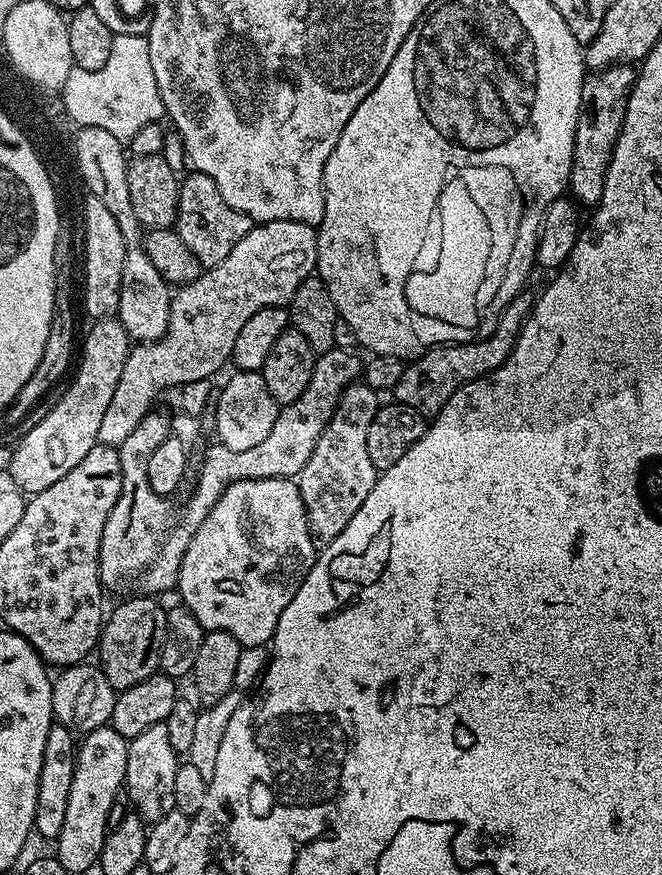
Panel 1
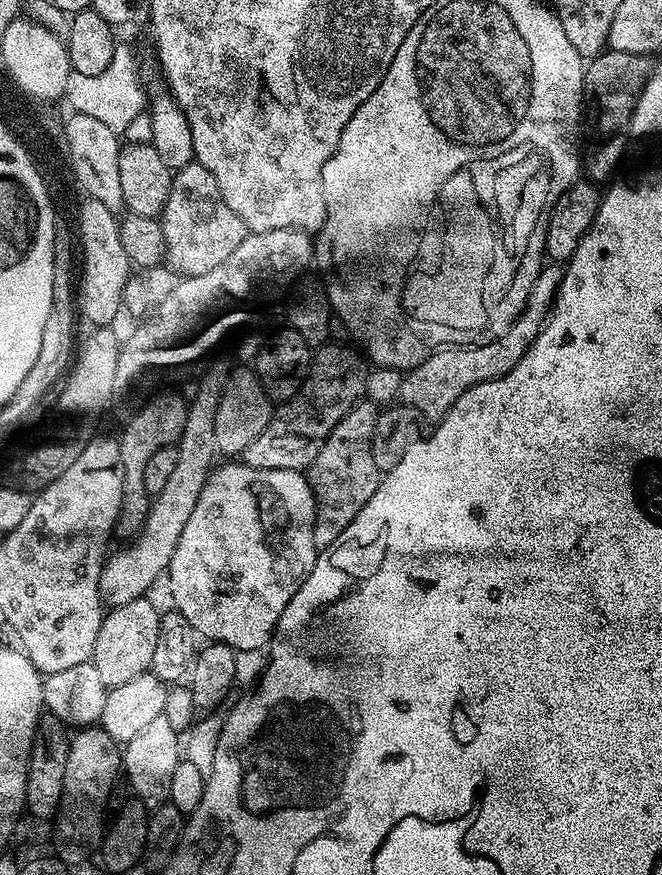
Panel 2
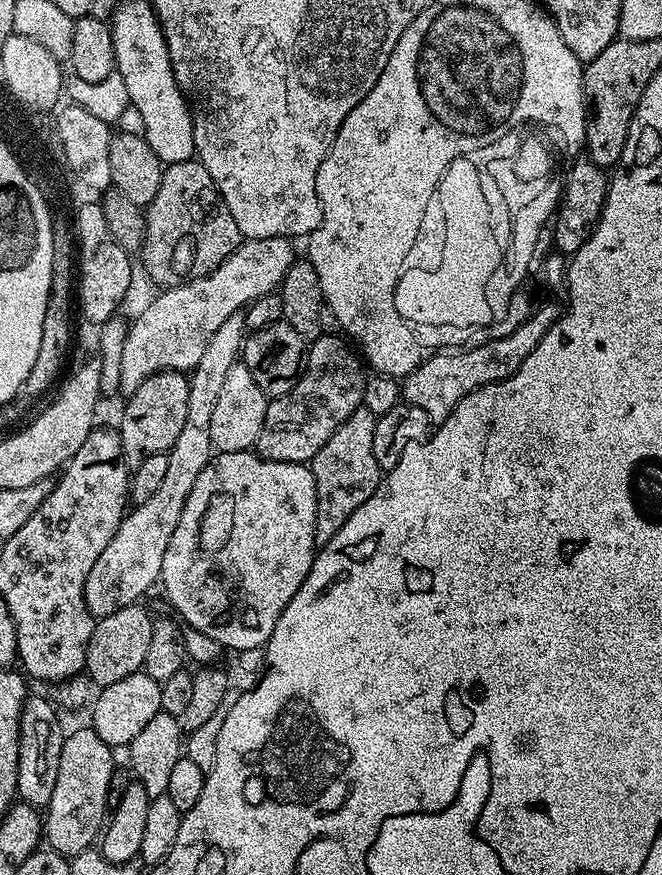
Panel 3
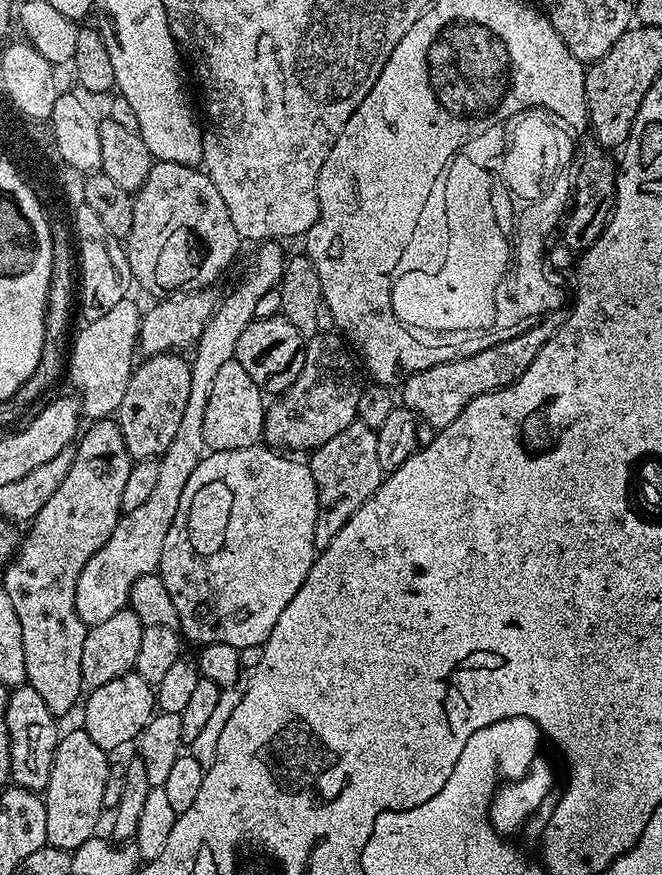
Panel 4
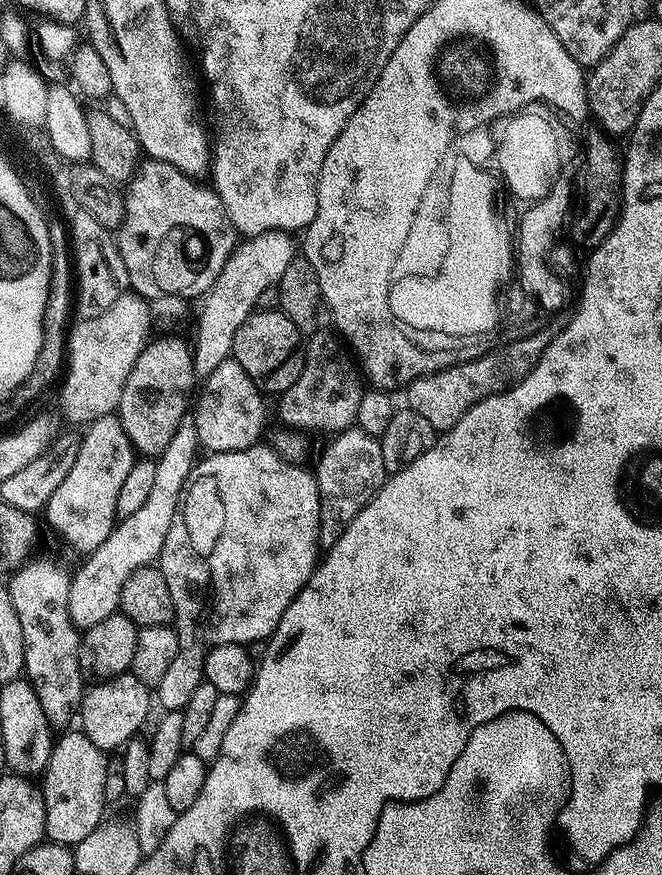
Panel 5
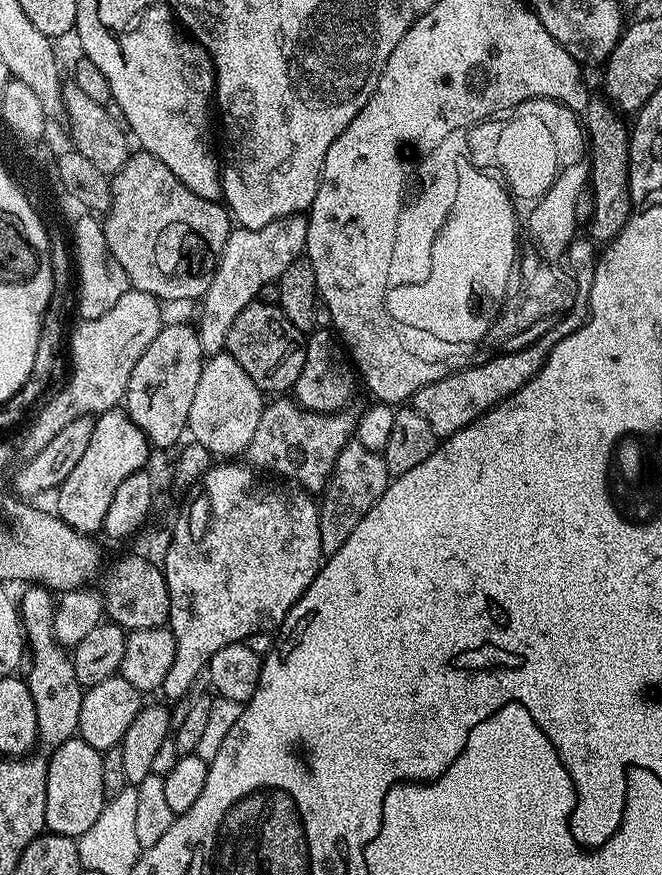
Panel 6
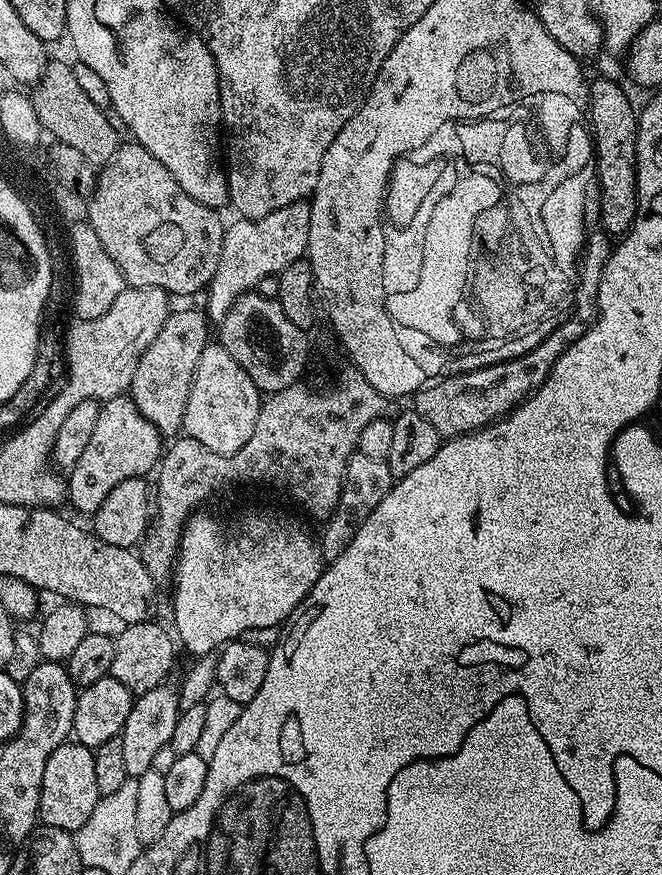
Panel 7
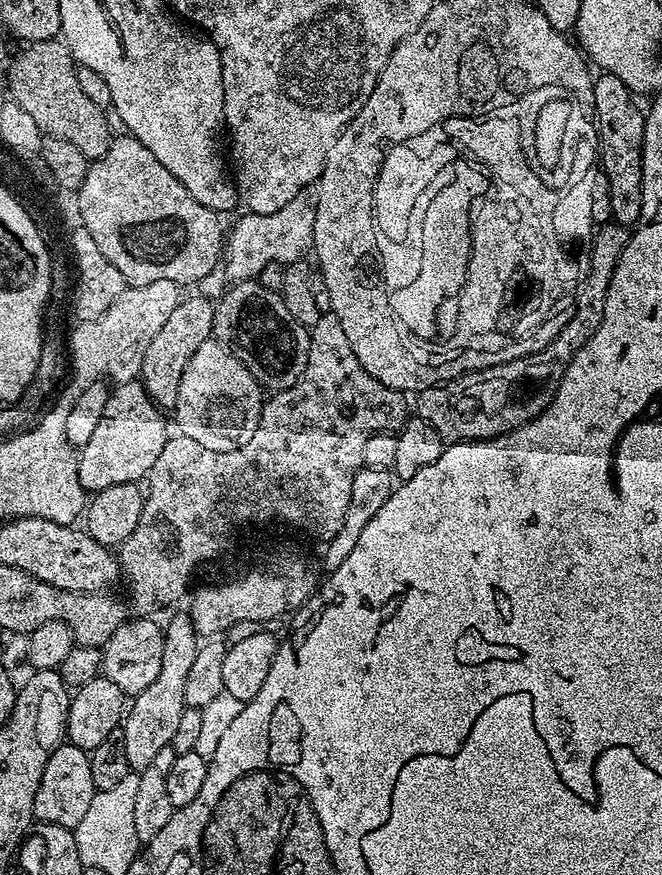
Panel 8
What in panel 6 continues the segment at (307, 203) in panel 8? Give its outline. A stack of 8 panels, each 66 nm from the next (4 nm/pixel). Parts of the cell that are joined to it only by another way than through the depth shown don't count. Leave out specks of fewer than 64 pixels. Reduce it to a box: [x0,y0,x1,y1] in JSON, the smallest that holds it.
[195,215,308,357]

